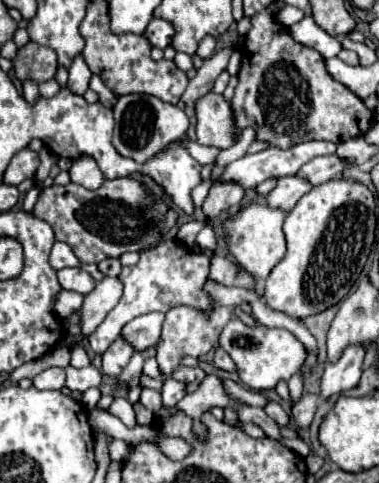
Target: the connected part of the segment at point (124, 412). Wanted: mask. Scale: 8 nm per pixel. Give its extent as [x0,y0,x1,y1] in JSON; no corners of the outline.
[109,397,137,427]

